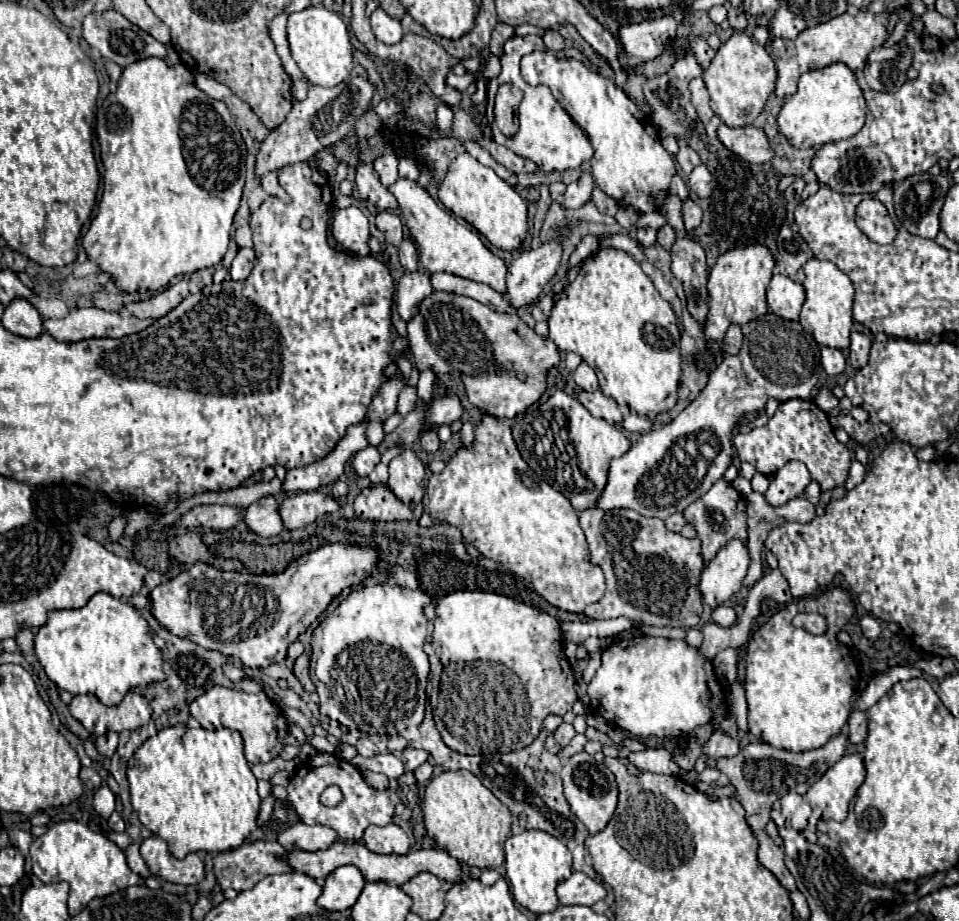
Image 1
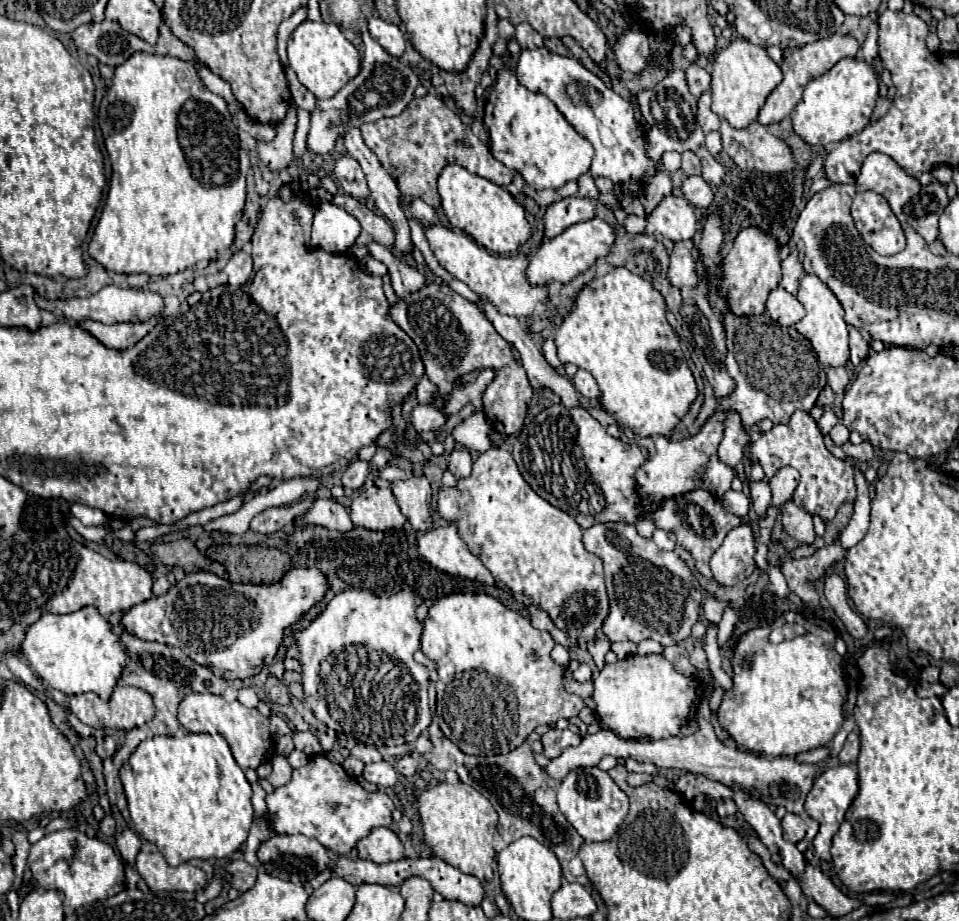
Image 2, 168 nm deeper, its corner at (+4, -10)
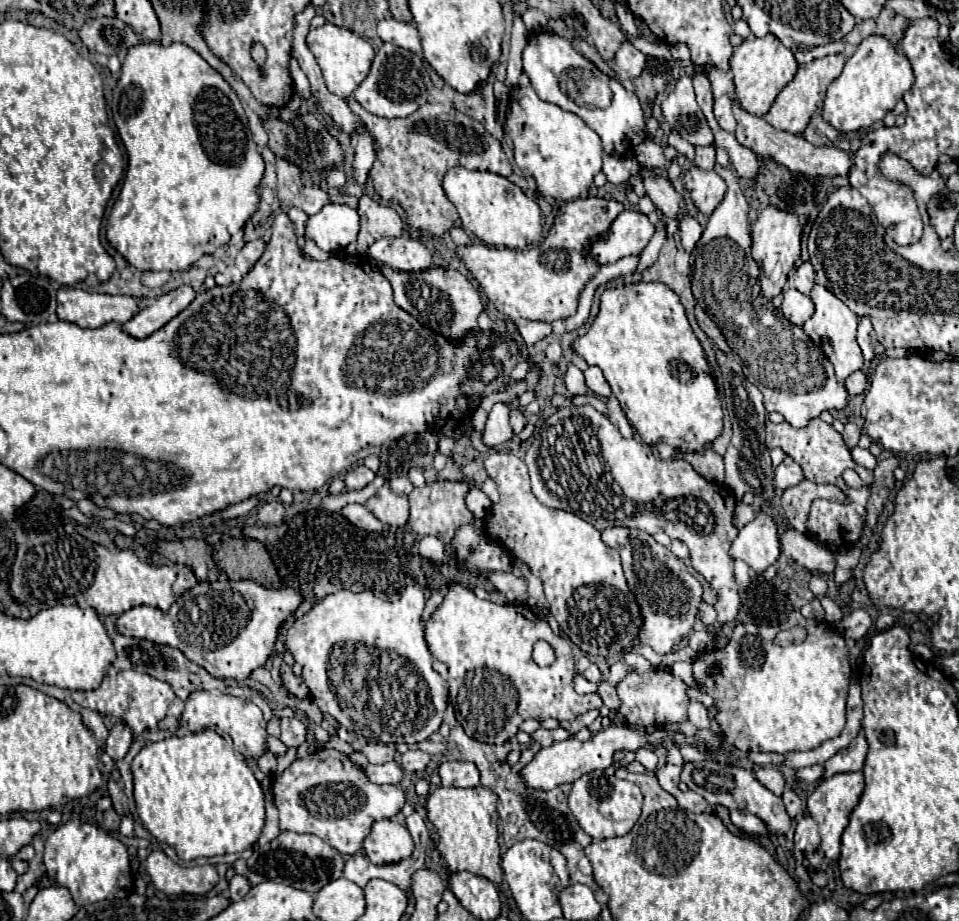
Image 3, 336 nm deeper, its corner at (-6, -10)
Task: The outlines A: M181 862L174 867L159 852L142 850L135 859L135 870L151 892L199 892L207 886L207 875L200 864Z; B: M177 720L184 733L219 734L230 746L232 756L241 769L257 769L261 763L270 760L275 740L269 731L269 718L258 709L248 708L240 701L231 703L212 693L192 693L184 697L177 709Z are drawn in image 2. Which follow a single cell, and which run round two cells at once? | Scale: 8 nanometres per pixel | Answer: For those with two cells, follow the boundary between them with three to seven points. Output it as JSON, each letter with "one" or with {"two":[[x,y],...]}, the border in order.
{"A":"one","B":"one"}

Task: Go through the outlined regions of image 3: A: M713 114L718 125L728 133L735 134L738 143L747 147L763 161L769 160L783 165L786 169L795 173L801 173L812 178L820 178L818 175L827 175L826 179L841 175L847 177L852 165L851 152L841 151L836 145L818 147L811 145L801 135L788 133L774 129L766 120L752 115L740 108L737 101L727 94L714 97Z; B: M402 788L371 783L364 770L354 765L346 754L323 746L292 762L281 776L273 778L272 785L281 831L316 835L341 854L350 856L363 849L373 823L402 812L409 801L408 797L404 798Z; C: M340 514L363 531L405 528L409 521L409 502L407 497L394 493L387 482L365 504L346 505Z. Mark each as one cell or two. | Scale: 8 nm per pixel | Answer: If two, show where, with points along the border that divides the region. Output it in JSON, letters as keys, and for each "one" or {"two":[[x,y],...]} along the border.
{"A":{"two":[[733,100],[732,113],[736,123],[735,133]]},"B":"one","C":{"two":[[365,504],[376,517],[386,528]]}}

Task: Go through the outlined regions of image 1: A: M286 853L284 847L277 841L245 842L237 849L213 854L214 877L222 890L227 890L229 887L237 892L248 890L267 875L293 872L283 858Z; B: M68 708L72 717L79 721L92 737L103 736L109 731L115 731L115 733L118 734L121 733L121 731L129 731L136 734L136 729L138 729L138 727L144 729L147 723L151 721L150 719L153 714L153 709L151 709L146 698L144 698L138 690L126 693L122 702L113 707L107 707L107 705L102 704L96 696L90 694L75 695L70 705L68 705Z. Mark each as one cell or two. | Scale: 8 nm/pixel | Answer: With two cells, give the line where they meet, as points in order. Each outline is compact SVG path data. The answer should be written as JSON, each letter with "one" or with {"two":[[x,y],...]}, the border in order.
{"A":"one","B":"one"}

